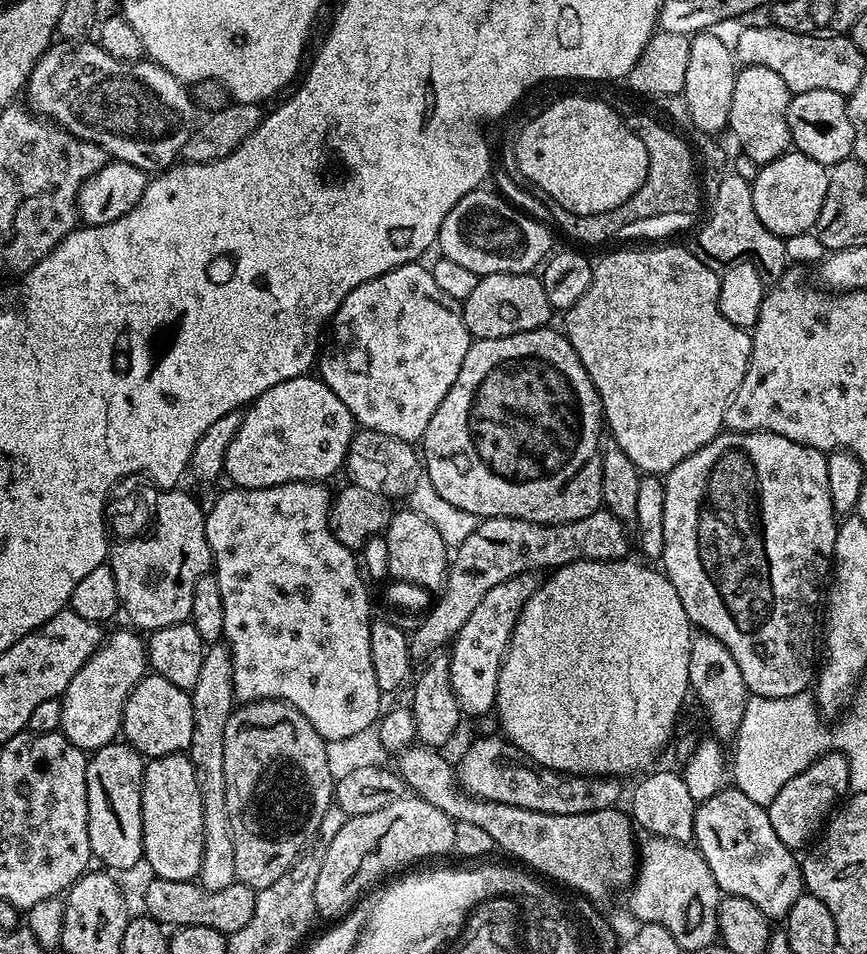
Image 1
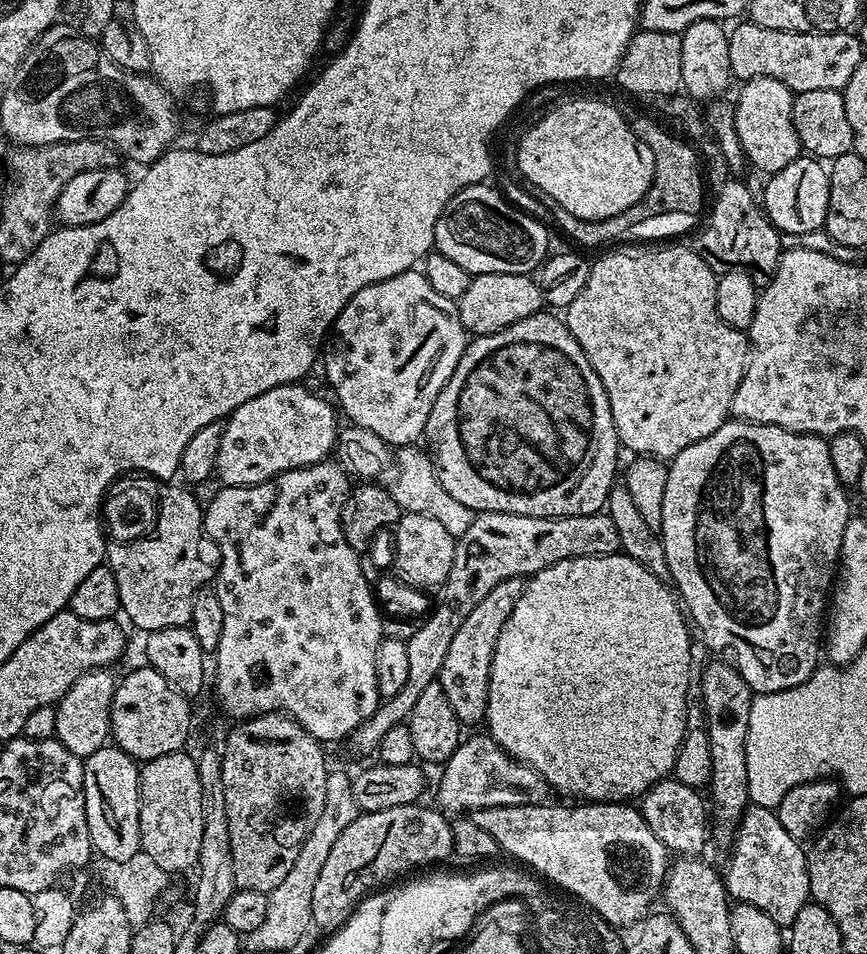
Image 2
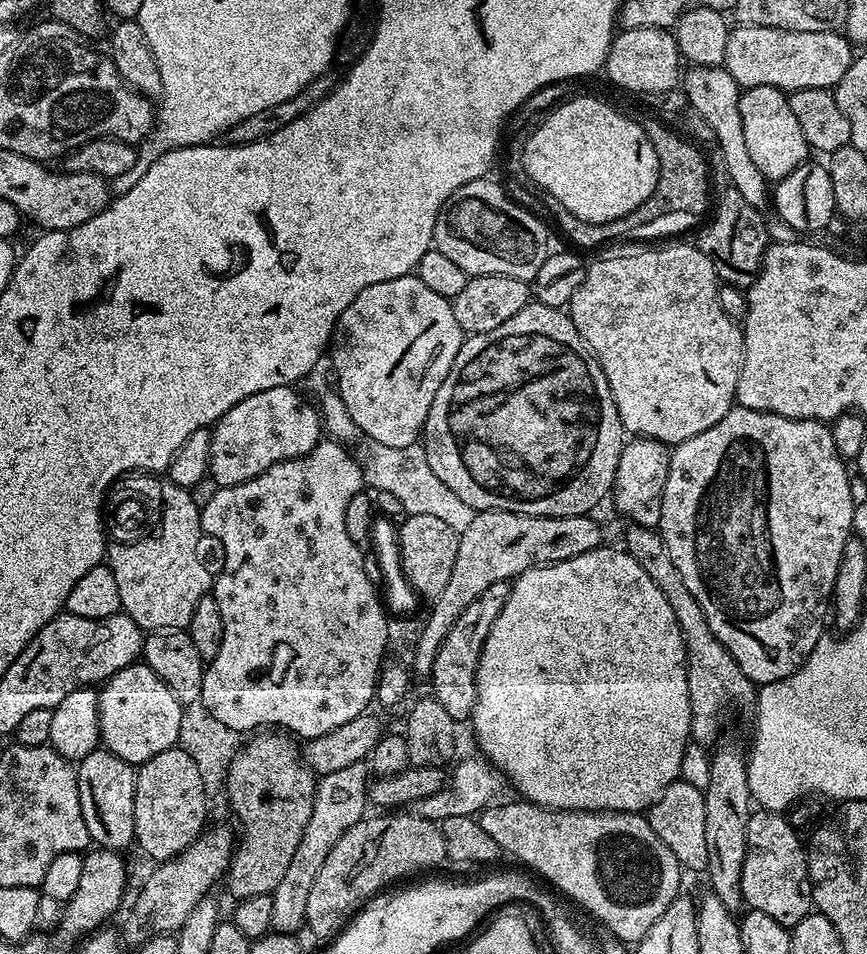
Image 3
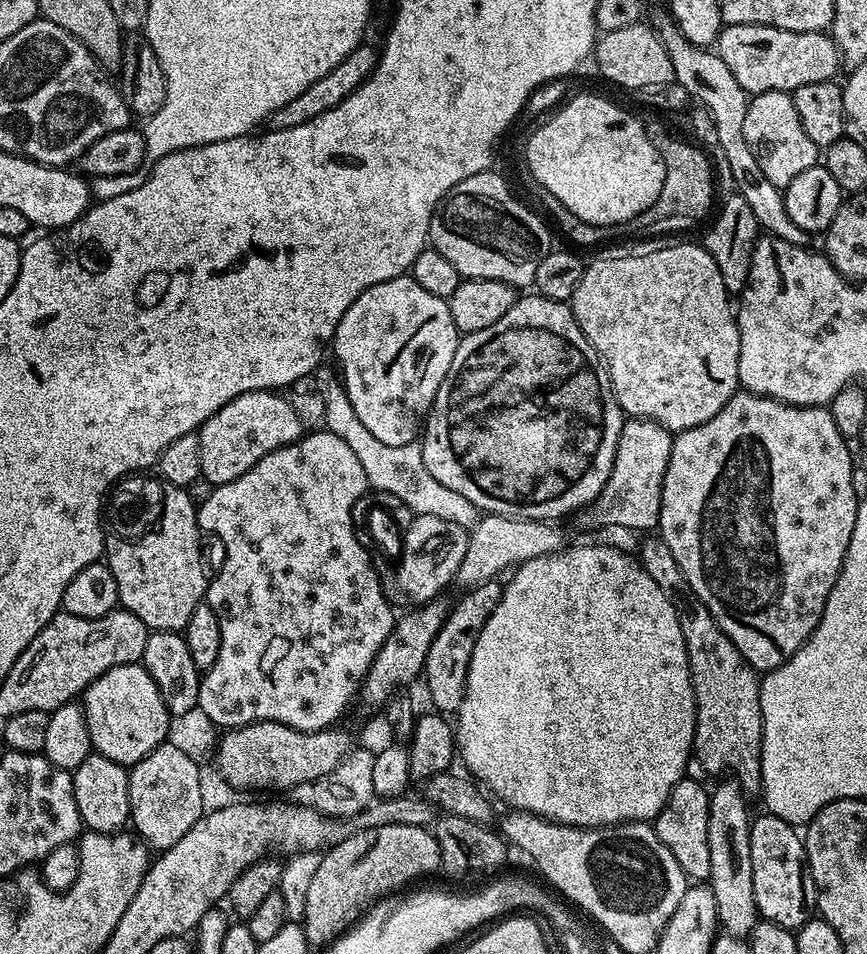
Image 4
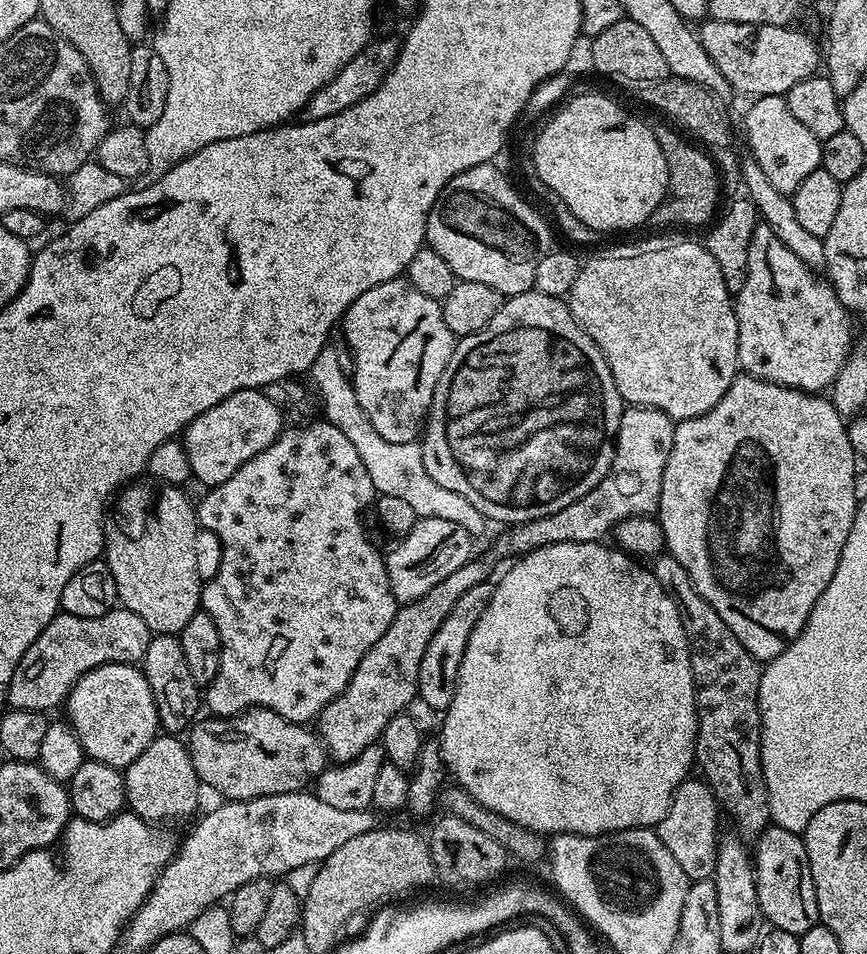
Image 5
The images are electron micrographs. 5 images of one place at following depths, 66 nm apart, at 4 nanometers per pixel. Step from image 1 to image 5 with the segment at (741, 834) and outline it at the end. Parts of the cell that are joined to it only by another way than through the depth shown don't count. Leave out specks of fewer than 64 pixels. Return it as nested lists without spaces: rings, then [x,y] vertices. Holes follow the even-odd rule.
[[[769,826],[760,833],[755,844],[756,889],[765,921],[773,928],[790,930],[790,934],[798,937],[806,934],[806,930],[810,930],[819,921],[820,911],[803,835]]]

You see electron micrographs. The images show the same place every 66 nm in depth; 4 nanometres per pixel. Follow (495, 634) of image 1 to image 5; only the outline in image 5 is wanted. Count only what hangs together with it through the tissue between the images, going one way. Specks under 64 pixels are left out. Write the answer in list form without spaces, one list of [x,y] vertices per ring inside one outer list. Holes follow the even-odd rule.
[[[485,582],[478,586],[470,586],[462,598],[446,614],[442,626],[438,626],[438,634],[430,638],[430,646],[426,646],[426,654],[422,654],[422,666],[418,666],[418,682],[416,690],[419,703],[424,703],[426,707],[433,708],[437,714],[448,711],[450,702],[454,702],[454,690],[458,682],[458,666],[462,666],[462,654],[466,654],[466,642],[470,642],[470,633],[474,631],[474,626],[478,626],[478,618],[482,618],[482,610],[492,597],[493,585]]]

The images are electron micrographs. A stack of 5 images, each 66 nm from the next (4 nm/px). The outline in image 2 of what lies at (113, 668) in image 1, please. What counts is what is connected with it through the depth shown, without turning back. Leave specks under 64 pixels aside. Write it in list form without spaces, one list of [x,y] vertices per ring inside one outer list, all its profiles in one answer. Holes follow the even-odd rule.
[[[95,668],[92,672],[82,674],[70,690],[55,705],[56,735],[55,739],[70,750],[70,754],[78,757],[94,754],[94,750],[105,747],[109,743],[112,730],[112,699],[116,689],[117,677],[111,676],[108,668]]]

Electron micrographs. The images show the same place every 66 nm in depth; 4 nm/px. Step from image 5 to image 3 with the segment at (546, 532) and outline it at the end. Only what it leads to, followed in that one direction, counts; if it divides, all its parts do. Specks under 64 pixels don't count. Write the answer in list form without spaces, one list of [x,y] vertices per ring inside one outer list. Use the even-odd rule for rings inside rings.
[[[632,438],[625,443],[622,454],[618,458],[618,470],[610,493],[611,503],[616,503],[616,508],[625,516],[625,521],[641,524],[644,528],[659,529],[662,518],[662,494],[666,490],[666,478],[669,470],[669,445],[647,438]]]

